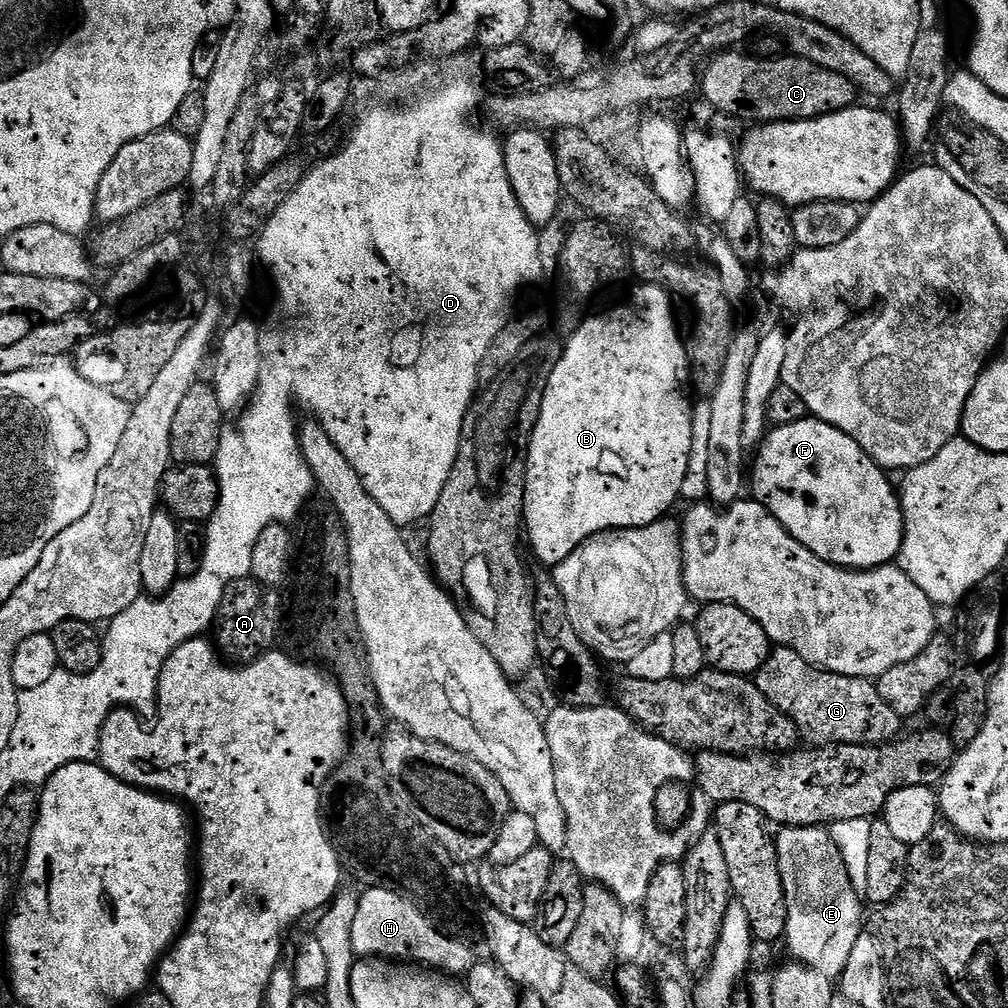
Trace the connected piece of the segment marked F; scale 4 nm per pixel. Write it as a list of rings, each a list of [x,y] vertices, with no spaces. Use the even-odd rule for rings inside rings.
[[[809,418],[807,420],[799,420],[798,422],[790,422],[790,426],[782,426],[781,428],[773,427],[765,435],[764,441],[760,444],[756,453],[758,453],[756,456],[756,465],[753,468],[751,465],[750,468],[751,495],[759,504],[766,506],[766,510],[770,510],[770,514],[774,514],[774,518],[778,518],[780,525],[799,544],[806,546],[806,550],[810,550],[828,564],[853,570],[883,568],[884,565],[893,563],[899,557],[902,538],[904,537],[904,515],[900,509],[900,497],[897,489],[894,487],[894,484],[892,488],[891,482],[888,481],[889,473],[871,460],[866,454],[866,450],[862,450],[862,446],[858,446],[858,442],[854,442],[854,438],[850,438],[845,432],[838,430],[834,426],[830,426],[826,422]]]

